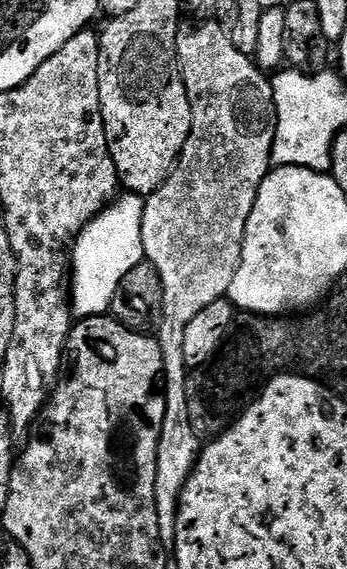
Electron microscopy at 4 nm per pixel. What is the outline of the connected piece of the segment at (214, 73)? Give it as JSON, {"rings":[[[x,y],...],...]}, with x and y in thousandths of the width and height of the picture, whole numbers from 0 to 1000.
{"rings":[[[573,40],[539,47],[513,60],[513,114],[542,158],[542,179],[553,186],[553,228],[473,327],[418,346],[409,385],[418,455],[461,482],[473,510],[467,568],[450,578],[450,596],[467,610],[478,670],[478,726],[461,784],[450,791],[450,910],[461,917],[467,953],[481,960],[501,954],[513,884],[576,793],[576,770],[553,756],[553,735],[536,712],[542,649],[530,636],[530,585],[542,582],[553,559],[565,559],[588,538],[611,538],[611,531],[643,525],[660,515],[669,489],[680,489],[680,475],[697,459],[715,383],[726,376],[726,362],[738,362],[738,341],[767,308],[784,301],[784,264],[801,213],[781,135],[723,100],[680,88],[637,40]]]}

